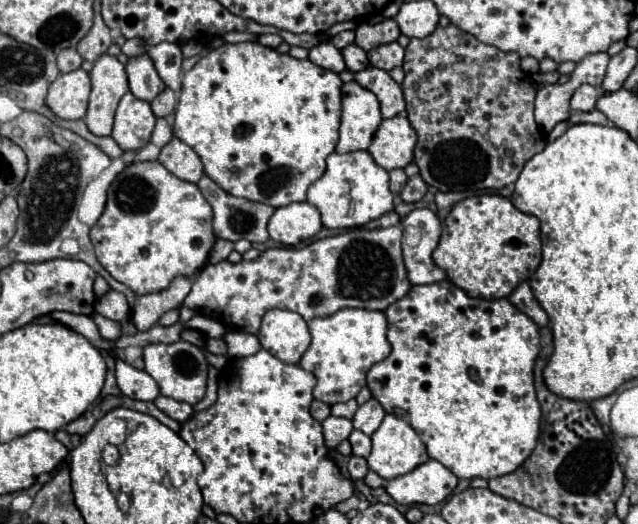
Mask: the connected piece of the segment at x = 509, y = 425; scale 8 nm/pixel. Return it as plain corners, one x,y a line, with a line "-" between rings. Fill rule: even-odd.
444,279
440,283
432,283
432,285
412,287
406,297
398,299
396,303
392,303
386,309
386,315
388,315
388,341
392,343
392,353
368,371
368,387
372,391
372,397
380,401
380,405
384,407
386,413
392,413
392,415
404,419
406,423
410,423
412,429
424,441
428,455
432,459
440,461
456,477
460,477
460,479
474,479
474,477
494,479
494,477
502,477
502,475
516,471
530,457
530,453
534,451
538,437
540,437
542,411
540,411
540,403
536,399
536,389
534,389
534,361
540,353
538,325
532,319
528,319
528,315
524,315
516,307
512,307
512,303
508,299
492,299
492,301
474,299
466,291
462,291
460,287
450,283
448,279

